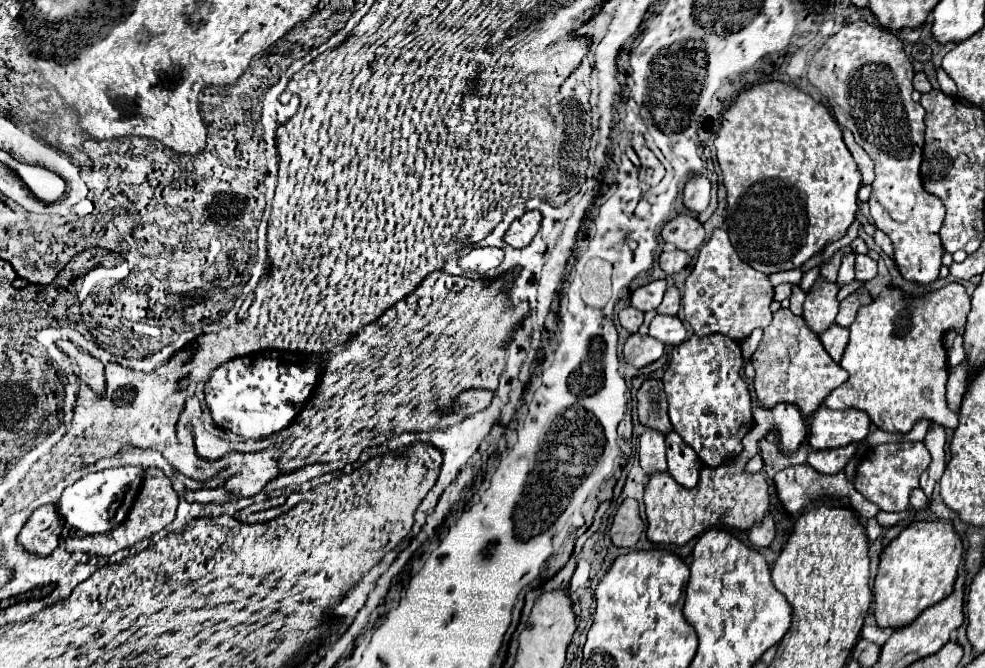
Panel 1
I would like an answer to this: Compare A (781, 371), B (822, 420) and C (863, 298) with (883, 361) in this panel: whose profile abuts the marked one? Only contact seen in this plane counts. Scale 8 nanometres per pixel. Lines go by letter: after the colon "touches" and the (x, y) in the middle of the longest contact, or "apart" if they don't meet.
A: touches (841, 384)
B: touches (847, 408)
C: touches (858, 309)

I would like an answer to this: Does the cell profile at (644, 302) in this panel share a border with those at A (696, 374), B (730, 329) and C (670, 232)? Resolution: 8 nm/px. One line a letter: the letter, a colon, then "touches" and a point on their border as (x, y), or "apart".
A: apart
B: apart
C: apart

